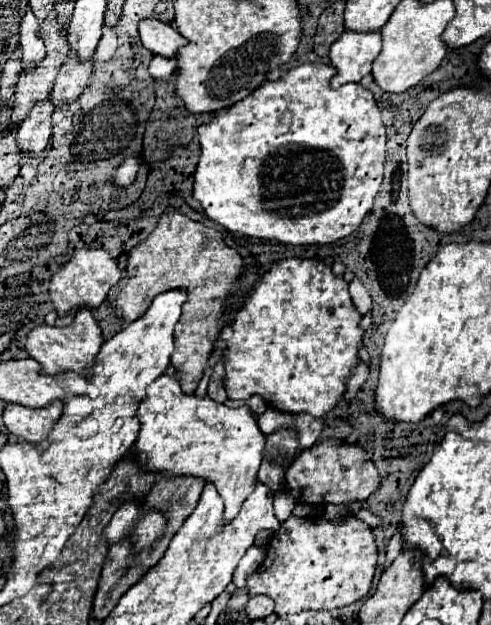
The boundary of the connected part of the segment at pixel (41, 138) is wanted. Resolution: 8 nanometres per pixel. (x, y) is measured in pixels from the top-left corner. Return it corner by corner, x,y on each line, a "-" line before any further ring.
44,102
38,108
32,108
30,116
26,116
26,120
18,126
16,130
16,142
18,148
26,154
26,156
40,156
50,140
52,134
52,124
50,124
50,116
52,116
54,108
50,108
48,102

